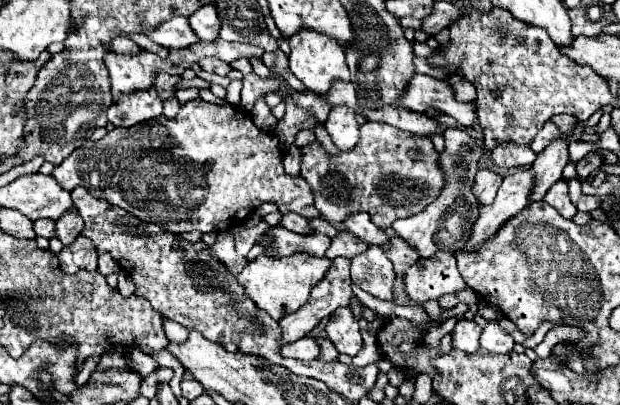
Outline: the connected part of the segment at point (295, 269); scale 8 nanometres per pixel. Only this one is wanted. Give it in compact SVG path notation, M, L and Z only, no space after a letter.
M298 253L292 257L266 257L260 255L256 261L248 263L242 273L238 275L238 283L244 287L246 295L254 301L254 305L258 309L264 309L272 319L280 319L284 313L288 311L298 311L298 307L302 307L308 297L312 287L322 281L324 273L330 267L330 259L326 257L314 257L308 253Z

